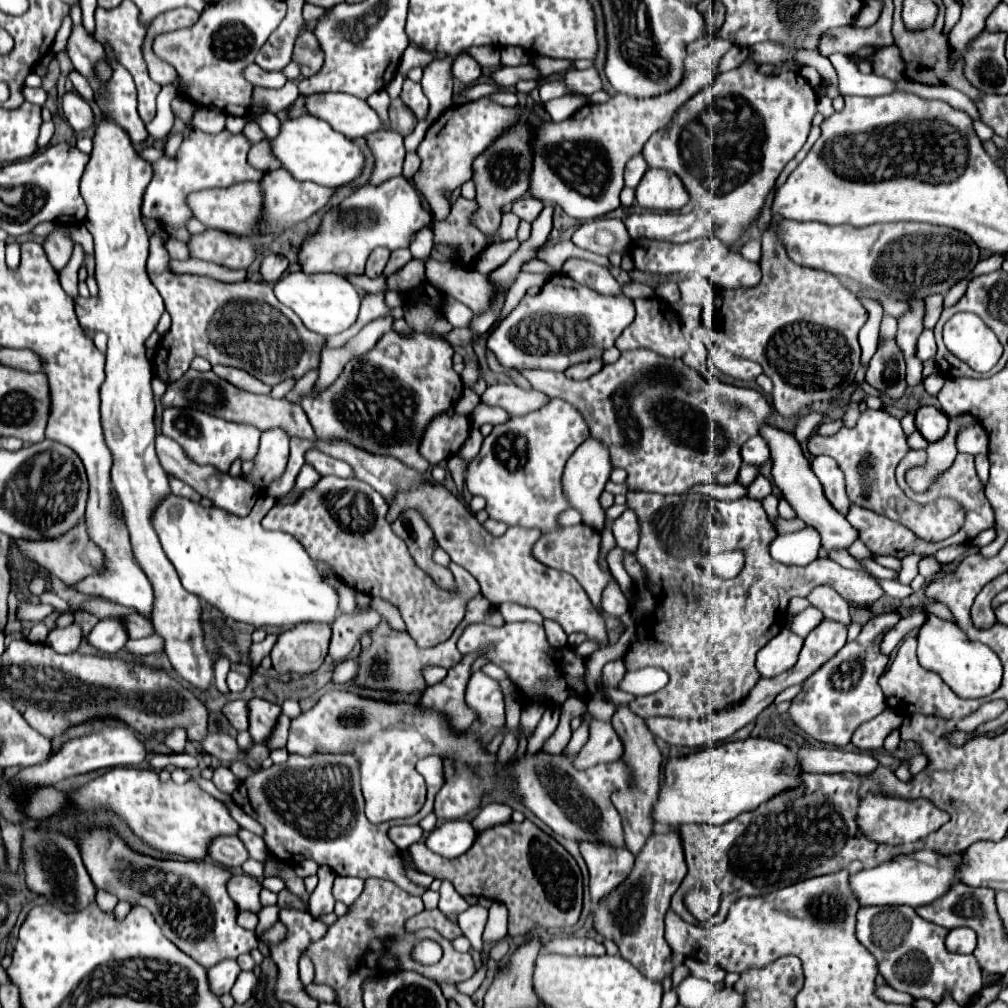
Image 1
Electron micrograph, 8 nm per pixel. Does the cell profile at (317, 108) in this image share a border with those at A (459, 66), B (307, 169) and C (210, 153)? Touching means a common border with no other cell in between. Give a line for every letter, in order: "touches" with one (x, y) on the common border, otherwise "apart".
A: apart
B: touches (331, 127)
C: apart

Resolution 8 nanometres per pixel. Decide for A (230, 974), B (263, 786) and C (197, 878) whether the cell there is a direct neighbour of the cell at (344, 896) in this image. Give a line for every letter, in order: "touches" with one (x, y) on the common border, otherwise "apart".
A: apart
B: touches (351, 876)
C: apart

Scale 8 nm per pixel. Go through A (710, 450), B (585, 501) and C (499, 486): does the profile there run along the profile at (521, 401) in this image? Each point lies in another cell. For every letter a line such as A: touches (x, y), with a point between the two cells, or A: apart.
A: touches (541, 391)
B: apart
C: touches (532, 411)

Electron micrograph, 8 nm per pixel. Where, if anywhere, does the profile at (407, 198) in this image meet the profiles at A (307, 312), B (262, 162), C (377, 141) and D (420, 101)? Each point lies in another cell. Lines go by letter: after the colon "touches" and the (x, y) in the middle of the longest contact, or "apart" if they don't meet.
A: touches (323, 272)
B: apart
C: touches (385, 181)
D: apart

